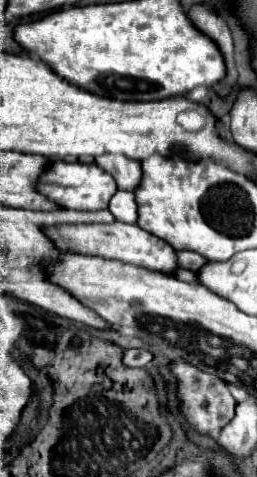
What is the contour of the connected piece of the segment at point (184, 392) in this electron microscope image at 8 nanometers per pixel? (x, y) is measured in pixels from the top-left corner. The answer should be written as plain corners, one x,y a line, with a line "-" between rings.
174,360
172,364
172,372
178,376
178,396
182,400
182,412
188,418
188,422
202,434
212,434
214,430
224,428
232,416
234,416
234,408
236,408
236,400
230,394
230,390
226,388
224,380
218,380
216,376
210,376
206,372
198,372
198,368
182,362
182,360

